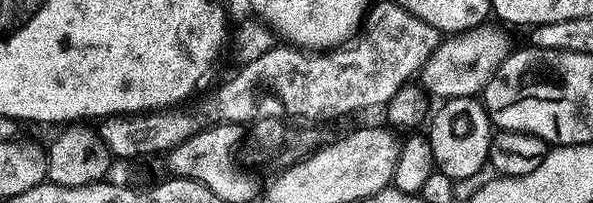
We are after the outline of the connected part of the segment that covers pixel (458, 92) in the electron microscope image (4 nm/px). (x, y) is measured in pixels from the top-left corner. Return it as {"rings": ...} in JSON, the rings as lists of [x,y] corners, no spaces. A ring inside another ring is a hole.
{"rings":[[[486,25],[484,30],[472,29],[472,35],[467,31],[460,32],[464,39],[457,35],[449,35],[451,43],[445,38],[437,42],[432,56],[426,61],[422,72],[422,87],[429,96],[437,95],[437,100],[470,99],[479,96],[484,86],[492,80],[492,75],[504,63],[508,57],[504,53],[505,37],[496,31],[490,30]],[[432,94],[432,95],[431,95]]]}

